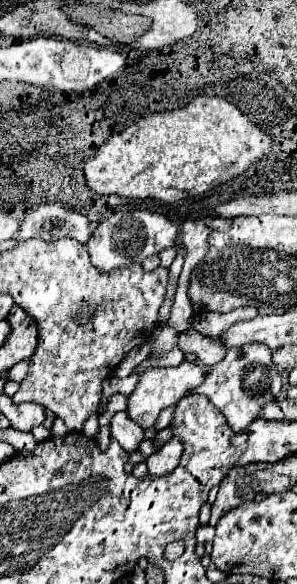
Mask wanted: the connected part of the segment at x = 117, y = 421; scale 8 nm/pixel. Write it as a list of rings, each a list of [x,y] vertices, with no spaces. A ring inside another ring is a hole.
[[[117,412],[111,418],[111,438],[117,440],[123,450],[135,452],[143,440],[143,430],[131,422],[127,412]]]

